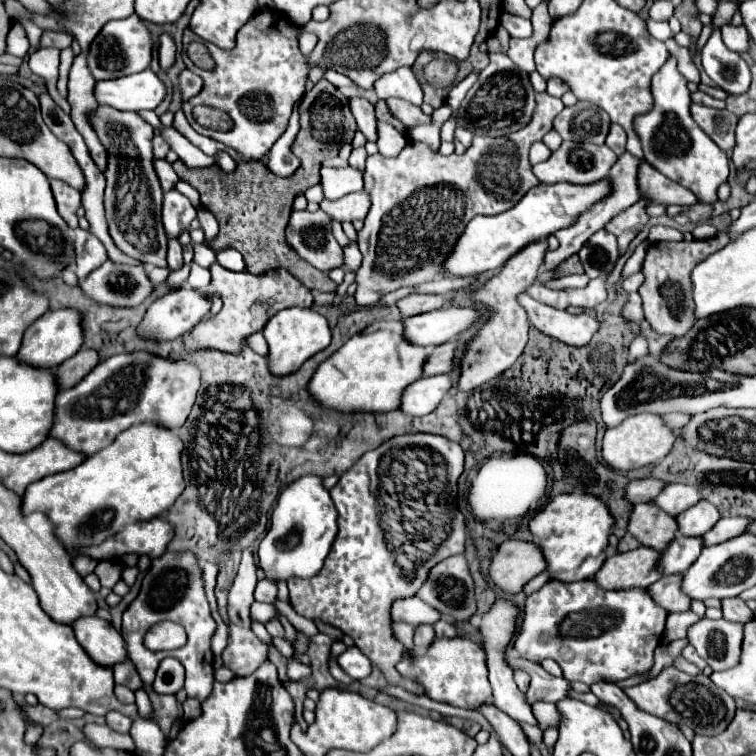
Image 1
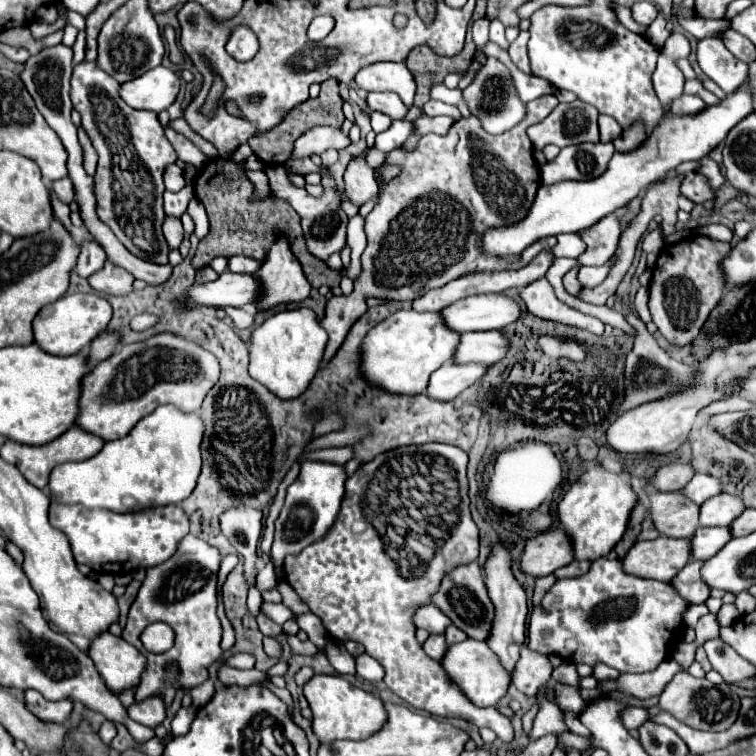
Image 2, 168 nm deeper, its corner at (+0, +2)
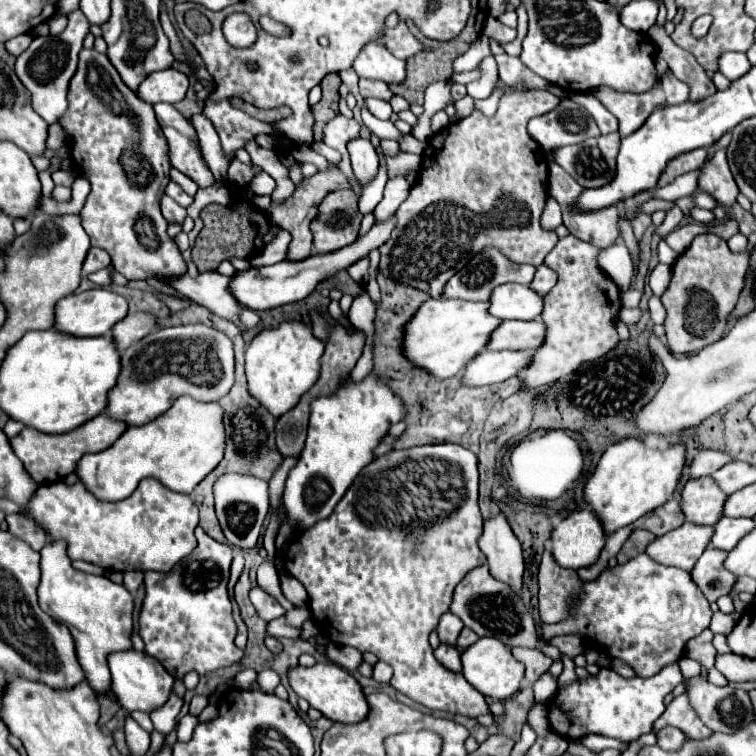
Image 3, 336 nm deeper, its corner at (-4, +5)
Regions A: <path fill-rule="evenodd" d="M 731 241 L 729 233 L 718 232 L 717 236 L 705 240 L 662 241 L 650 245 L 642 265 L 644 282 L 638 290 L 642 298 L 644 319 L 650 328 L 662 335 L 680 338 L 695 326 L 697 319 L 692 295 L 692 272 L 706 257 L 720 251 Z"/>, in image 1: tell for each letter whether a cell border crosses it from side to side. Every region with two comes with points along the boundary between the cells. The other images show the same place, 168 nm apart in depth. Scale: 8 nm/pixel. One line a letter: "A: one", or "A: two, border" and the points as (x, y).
A: one

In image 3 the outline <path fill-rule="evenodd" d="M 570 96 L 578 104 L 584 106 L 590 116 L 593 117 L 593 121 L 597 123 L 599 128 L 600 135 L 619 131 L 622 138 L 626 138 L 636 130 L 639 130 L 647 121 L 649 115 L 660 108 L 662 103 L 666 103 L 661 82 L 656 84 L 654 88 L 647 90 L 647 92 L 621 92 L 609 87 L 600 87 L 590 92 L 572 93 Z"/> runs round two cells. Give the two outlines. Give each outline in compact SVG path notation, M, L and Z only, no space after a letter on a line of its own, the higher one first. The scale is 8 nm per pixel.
M661 82L647 92L621 92L609 87L600 87L592 90L592 94L613 116L616 116L622 138L639 130L649 115L660 108L662 103L666 103Z
M579 92L570 94L574 101L584 106L593 121L597 123L600 135L618 132L618 121L616 116L613 116L599 100L590 92Z

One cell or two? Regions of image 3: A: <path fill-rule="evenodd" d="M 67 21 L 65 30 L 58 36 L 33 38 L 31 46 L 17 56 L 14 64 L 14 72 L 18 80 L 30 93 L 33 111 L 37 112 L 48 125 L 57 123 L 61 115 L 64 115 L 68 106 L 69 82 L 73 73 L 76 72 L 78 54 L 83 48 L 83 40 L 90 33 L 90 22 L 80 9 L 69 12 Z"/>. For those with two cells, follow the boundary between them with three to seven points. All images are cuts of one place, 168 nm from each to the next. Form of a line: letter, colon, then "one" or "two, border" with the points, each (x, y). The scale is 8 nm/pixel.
A: one

